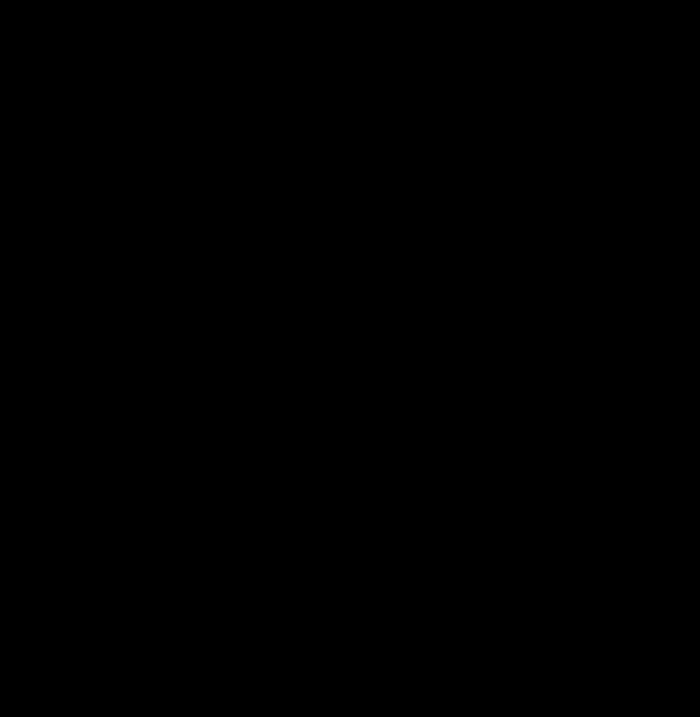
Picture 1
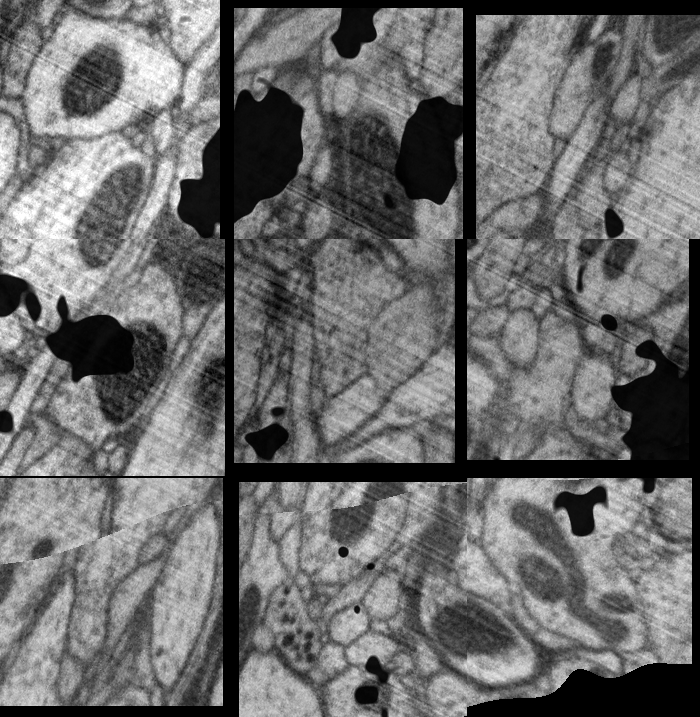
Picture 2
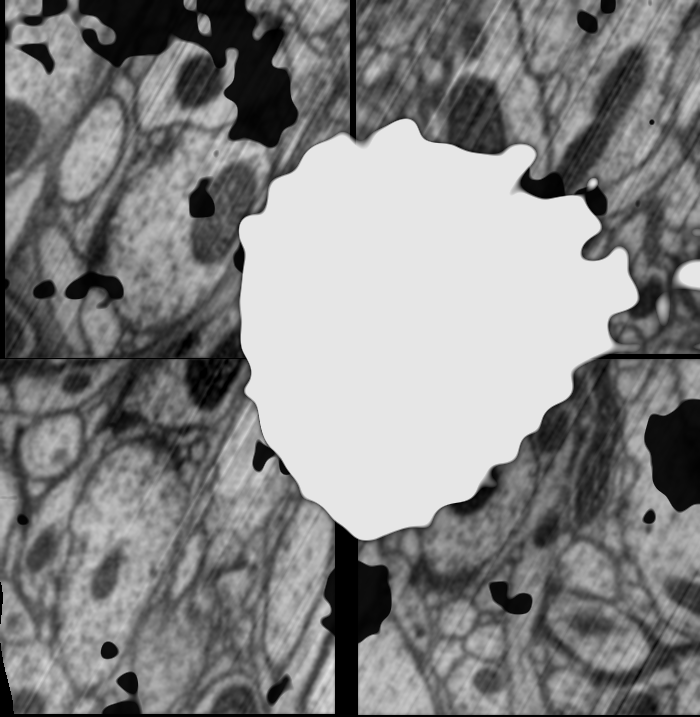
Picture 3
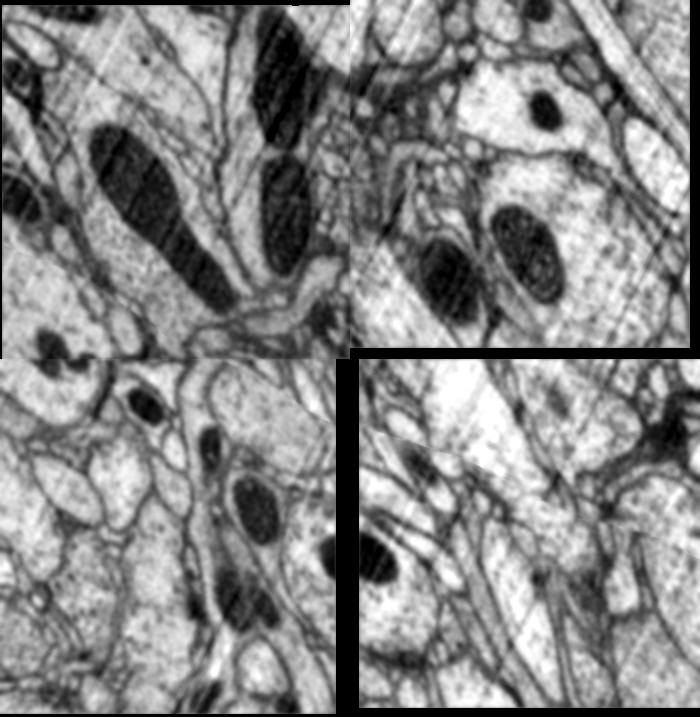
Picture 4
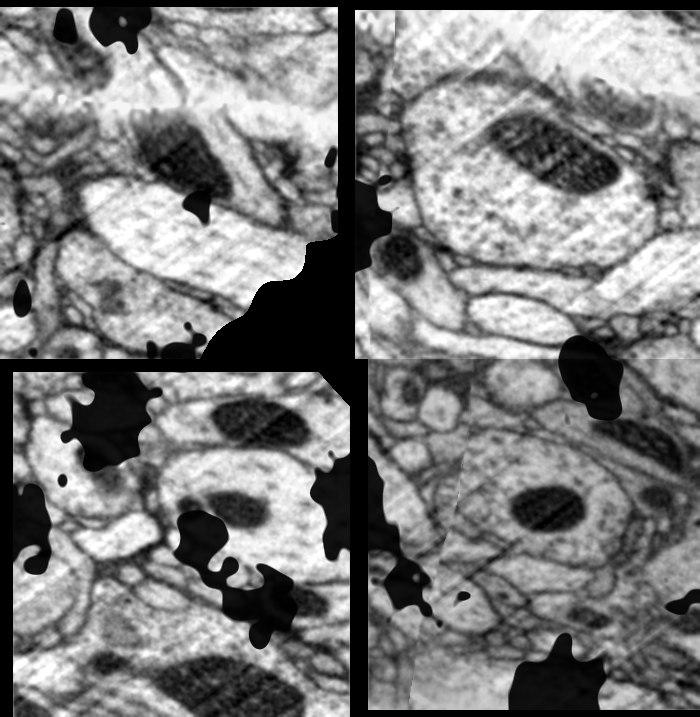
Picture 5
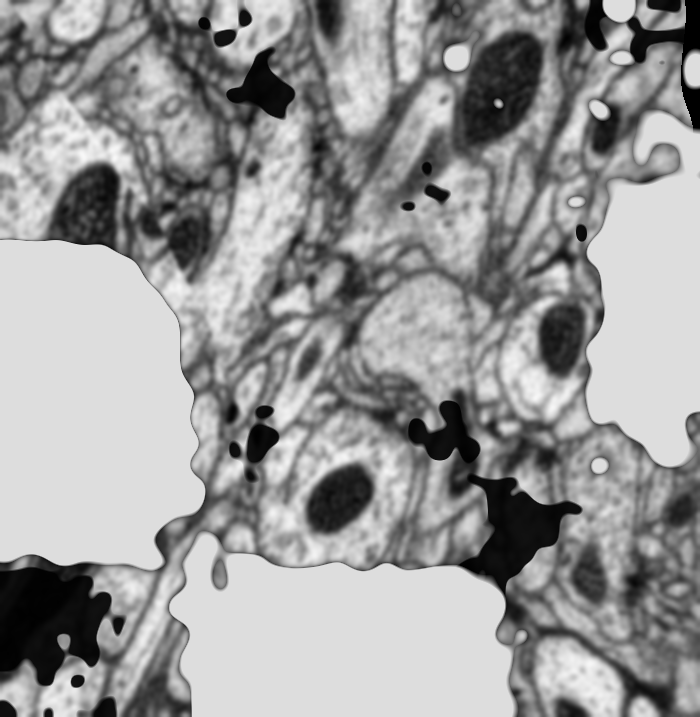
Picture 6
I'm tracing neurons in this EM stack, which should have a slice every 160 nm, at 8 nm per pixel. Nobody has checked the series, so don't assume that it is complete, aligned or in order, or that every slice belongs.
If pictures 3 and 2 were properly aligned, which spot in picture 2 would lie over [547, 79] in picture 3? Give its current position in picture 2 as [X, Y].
[438, 91]

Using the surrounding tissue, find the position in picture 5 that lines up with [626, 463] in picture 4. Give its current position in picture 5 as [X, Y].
[372, 84]

